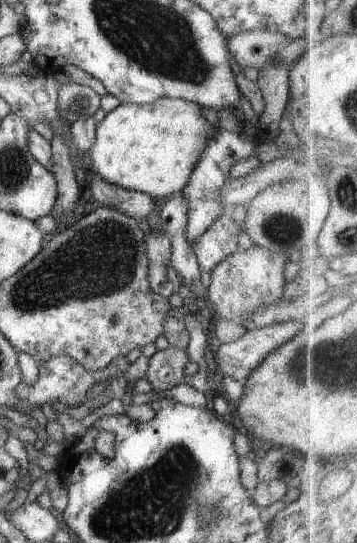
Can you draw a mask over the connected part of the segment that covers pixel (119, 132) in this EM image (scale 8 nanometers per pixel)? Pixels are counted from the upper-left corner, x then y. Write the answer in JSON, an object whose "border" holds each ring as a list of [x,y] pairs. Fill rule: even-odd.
{"border":[[[163,97],[149,104],[121,103],[97,123],[94,145],[86,155],[90,171],[118,187],[145,193],[156,202],[182,193],[207,139],[215,134],[201,109],[182,98]]]}

